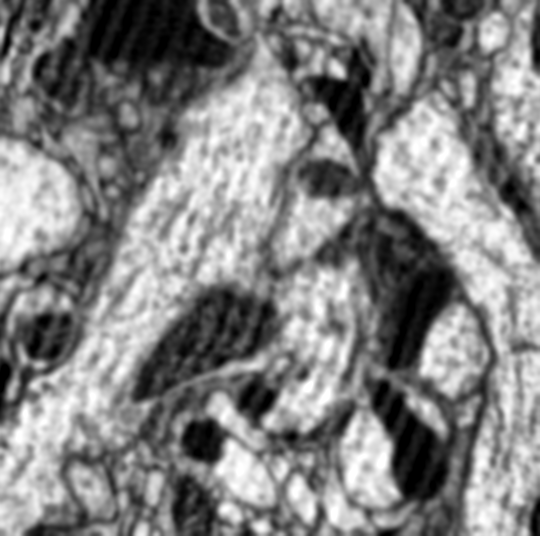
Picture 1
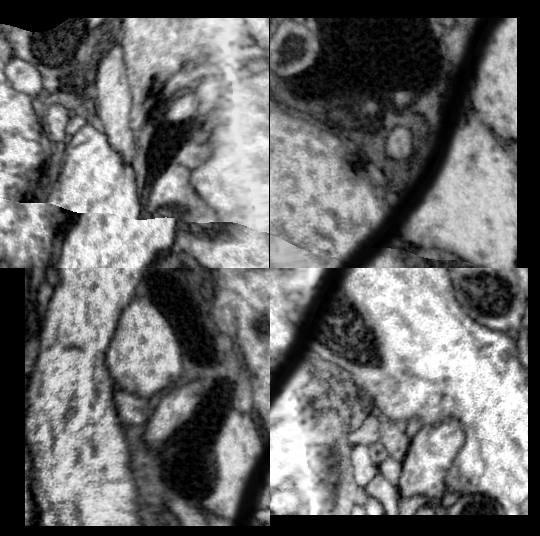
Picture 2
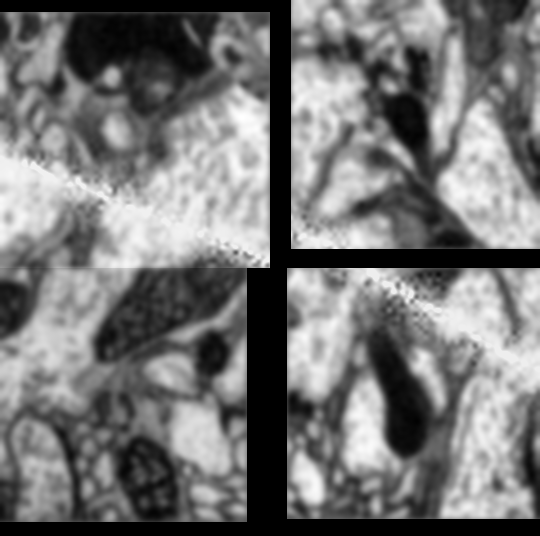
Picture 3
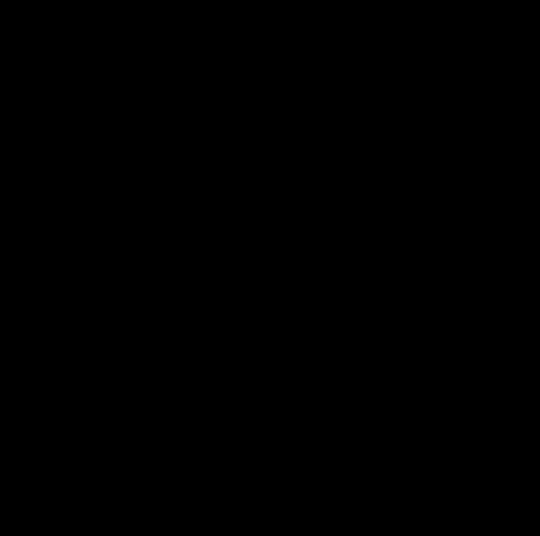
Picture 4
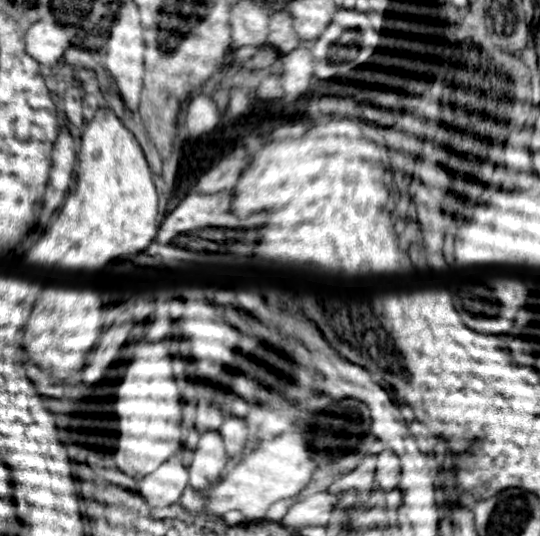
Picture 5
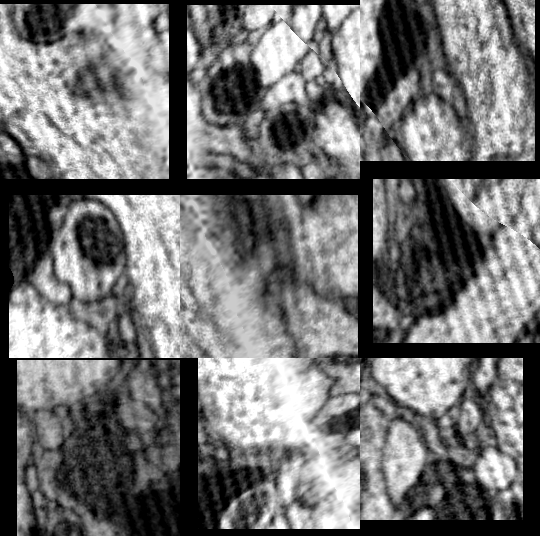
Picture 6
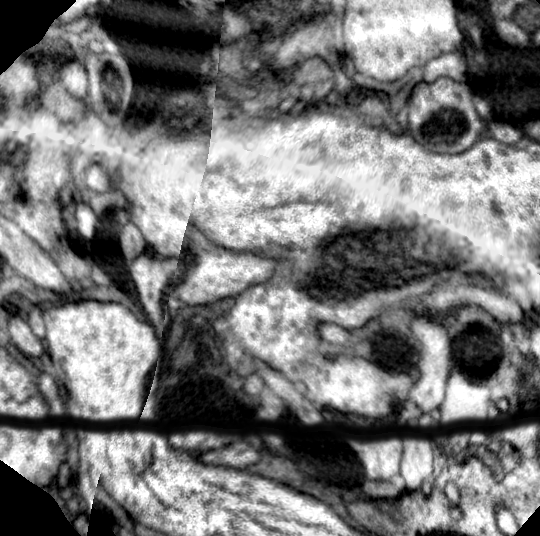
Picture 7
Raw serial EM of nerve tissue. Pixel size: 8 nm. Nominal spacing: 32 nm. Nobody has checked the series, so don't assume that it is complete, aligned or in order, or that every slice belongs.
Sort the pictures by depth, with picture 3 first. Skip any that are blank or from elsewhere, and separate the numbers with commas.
3, 2, 1, 7, 6, 5

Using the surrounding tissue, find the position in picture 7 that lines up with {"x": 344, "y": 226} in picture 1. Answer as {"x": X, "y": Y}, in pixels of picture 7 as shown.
{"x": 200, "y": 301}

